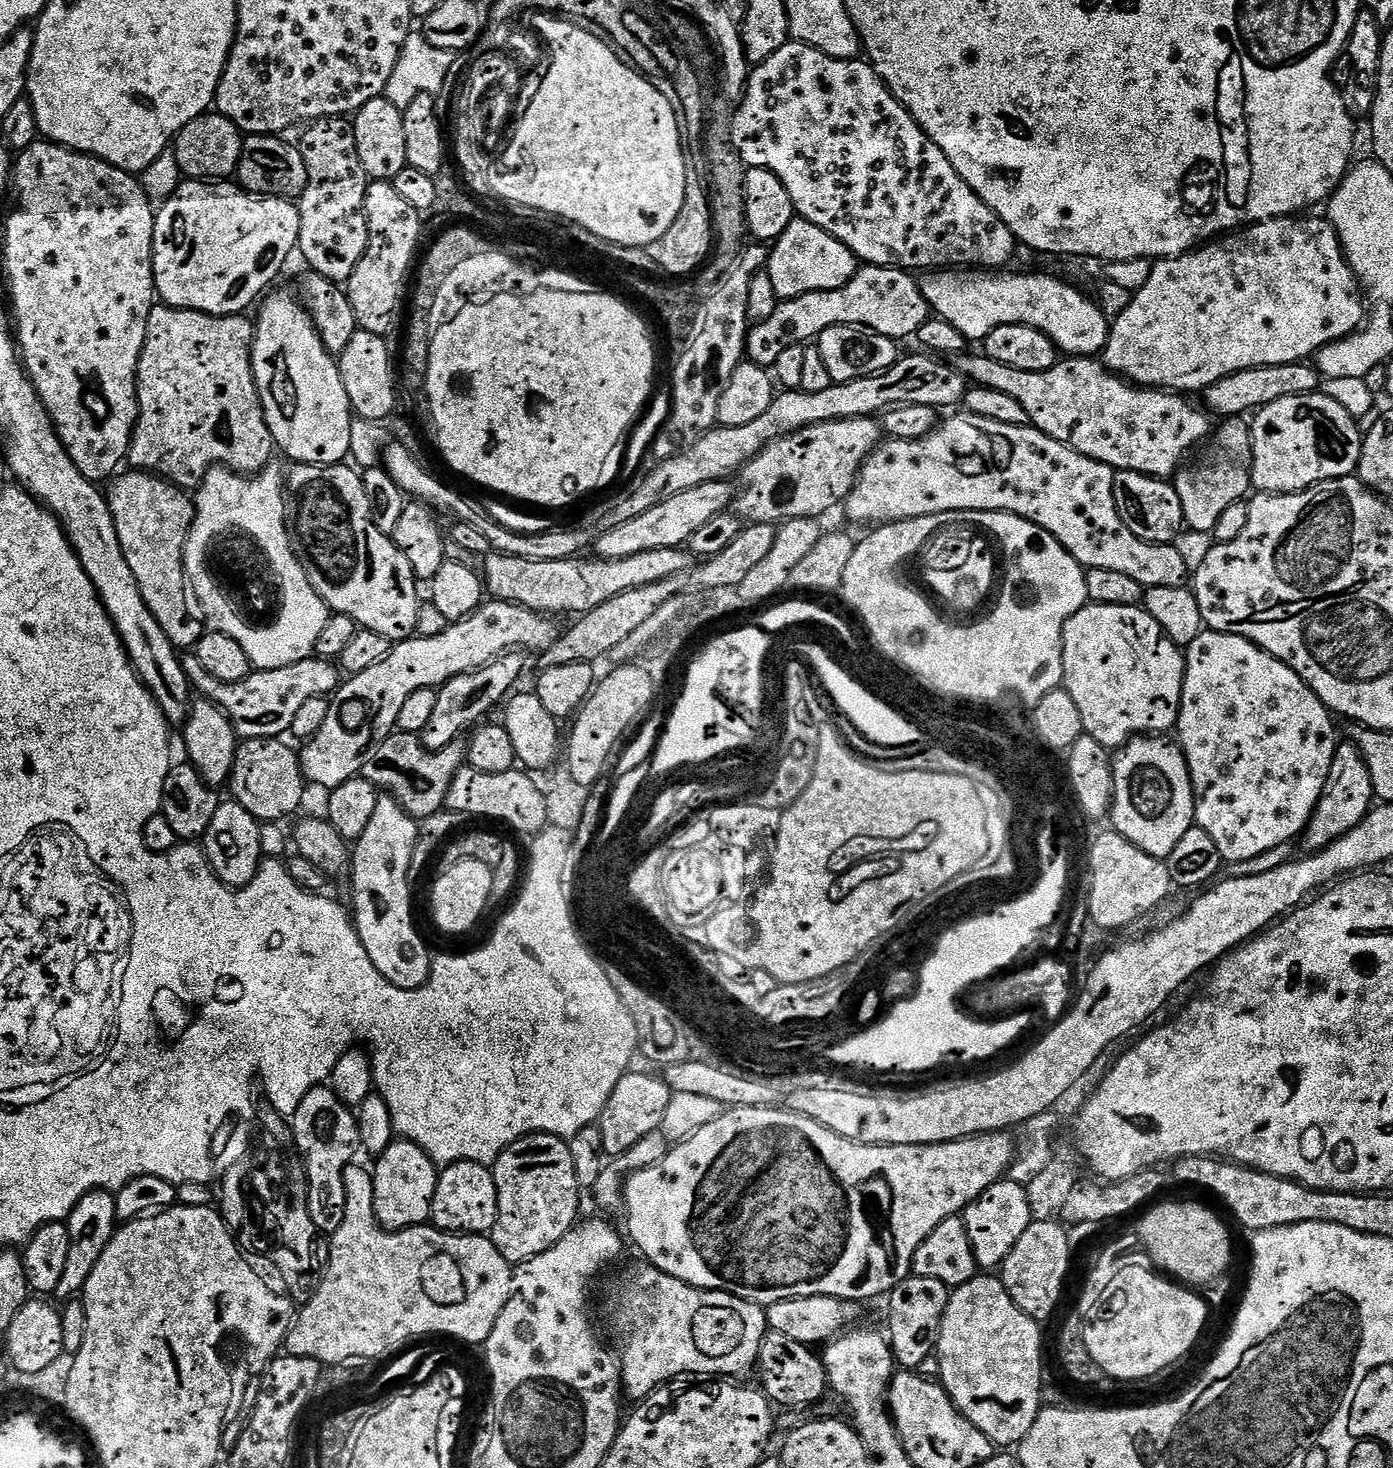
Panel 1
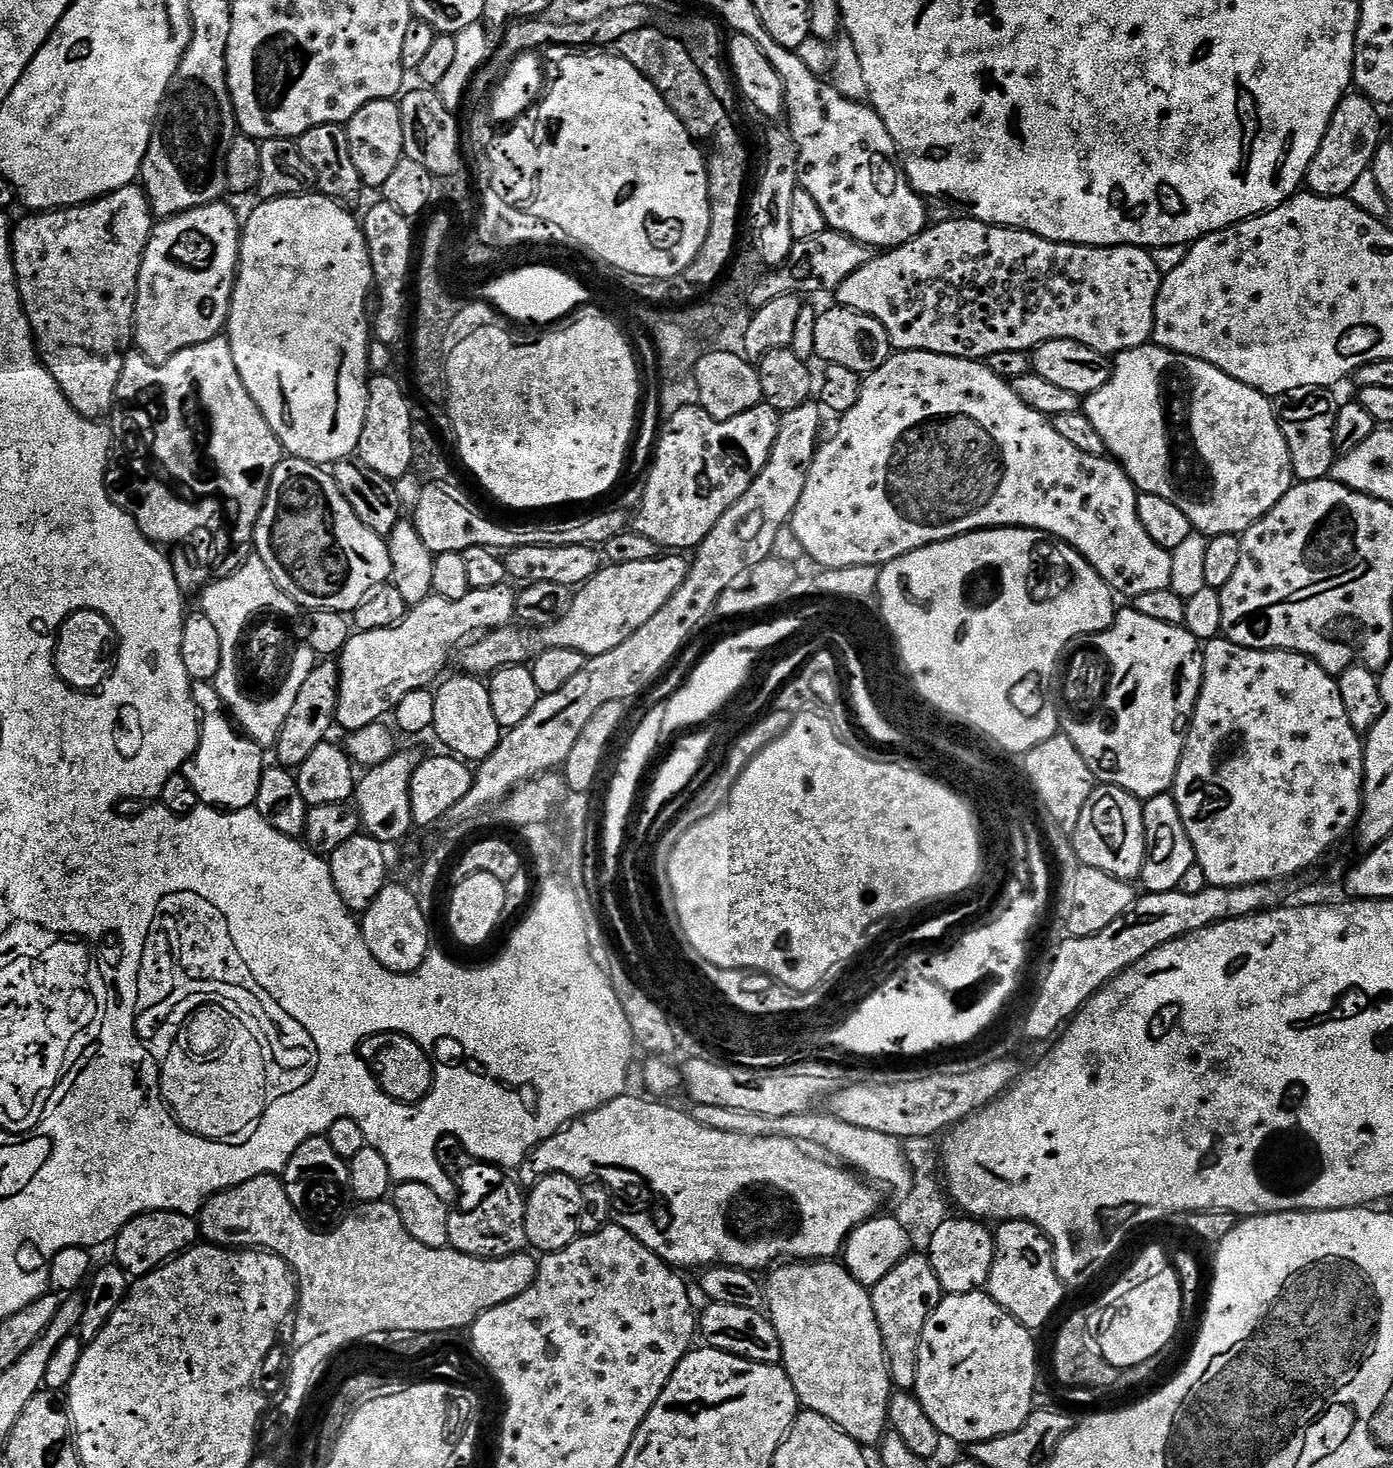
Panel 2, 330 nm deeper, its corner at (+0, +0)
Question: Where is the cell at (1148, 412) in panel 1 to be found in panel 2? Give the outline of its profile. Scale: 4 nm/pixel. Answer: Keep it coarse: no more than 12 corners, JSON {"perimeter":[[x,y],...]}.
{"perimeter":[[1155,342],[1082,411],[1209,538],[1292,489],[1273,401]]}

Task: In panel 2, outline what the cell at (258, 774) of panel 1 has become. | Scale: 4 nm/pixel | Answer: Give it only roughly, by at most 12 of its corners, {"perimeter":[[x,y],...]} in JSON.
{"perimeter":[[317,663],[276,736],[275,763],[310,758],[336,724],[340,673]]}

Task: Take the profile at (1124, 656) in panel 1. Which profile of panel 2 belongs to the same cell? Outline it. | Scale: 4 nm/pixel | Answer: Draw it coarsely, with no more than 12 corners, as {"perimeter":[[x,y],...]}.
{"perimeter":[[1121,607],[1100,720],[1068,737],[1100,784],[1165,795],[1204,681],[1201,641]]}

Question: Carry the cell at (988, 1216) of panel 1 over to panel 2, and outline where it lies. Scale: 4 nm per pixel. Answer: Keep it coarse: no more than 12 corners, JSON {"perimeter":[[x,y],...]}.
{"perimeter":[[942,1222],[926,1251],[949,1296],[987,1289],[996,1237]]}

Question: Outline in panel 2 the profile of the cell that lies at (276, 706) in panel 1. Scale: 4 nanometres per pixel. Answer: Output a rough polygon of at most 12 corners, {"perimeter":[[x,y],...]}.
{"perimeter":[[505,582],[433,594],[338,657],[336,724],[381,723],[465,641],[509,627]]}

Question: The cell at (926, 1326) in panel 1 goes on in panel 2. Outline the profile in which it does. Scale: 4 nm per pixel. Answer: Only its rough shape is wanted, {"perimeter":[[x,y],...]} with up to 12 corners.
{"perimeter":[[909,1254],[870,1291],[893,1385],[915,1389],[922,1330],[946,1295]]}

